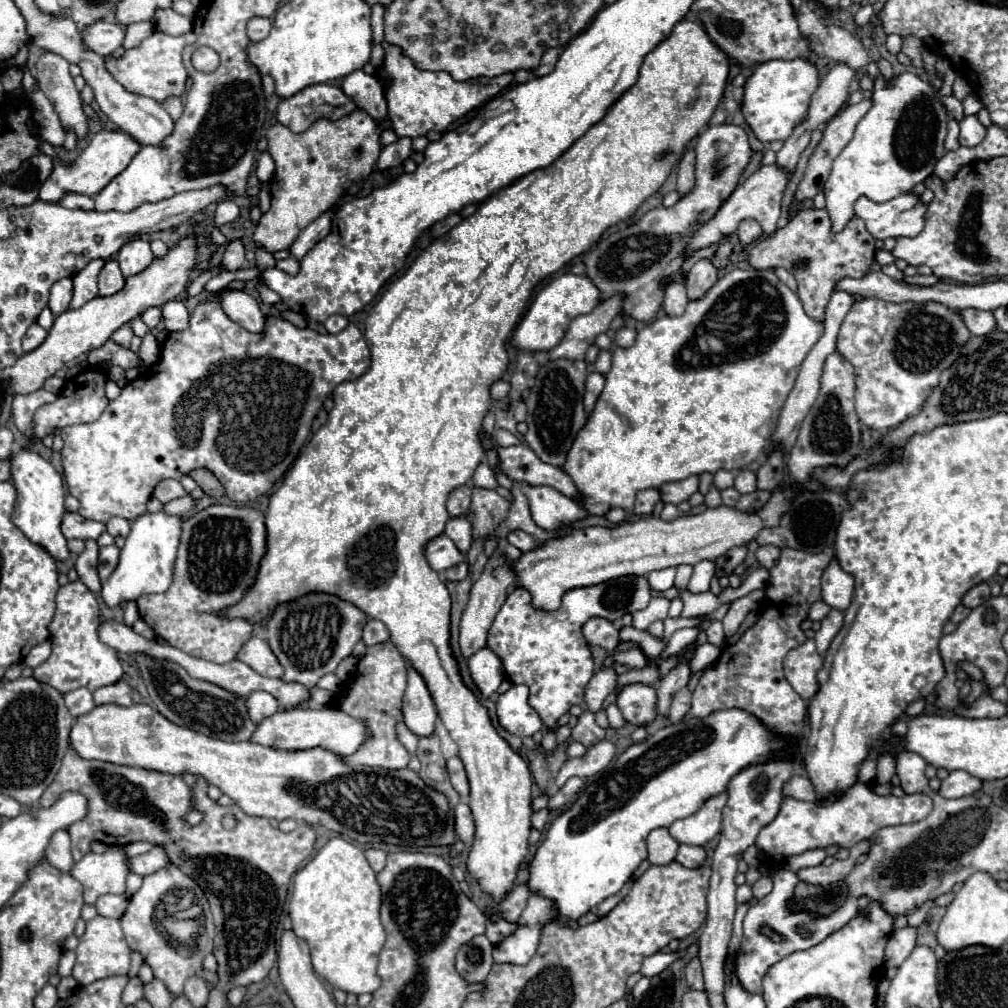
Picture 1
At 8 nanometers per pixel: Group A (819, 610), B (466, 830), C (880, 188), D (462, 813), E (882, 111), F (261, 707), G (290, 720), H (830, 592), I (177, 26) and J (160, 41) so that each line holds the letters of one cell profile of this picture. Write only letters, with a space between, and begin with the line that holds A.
A
B D
C E
F
G
H
I
J

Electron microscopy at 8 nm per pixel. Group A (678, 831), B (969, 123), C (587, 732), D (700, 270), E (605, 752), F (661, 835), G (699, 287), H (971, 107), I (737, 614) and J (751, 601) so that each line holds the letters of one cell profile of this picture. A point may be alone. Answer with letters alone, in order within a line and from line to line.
A
B
C
D G
E
F
H
I J

